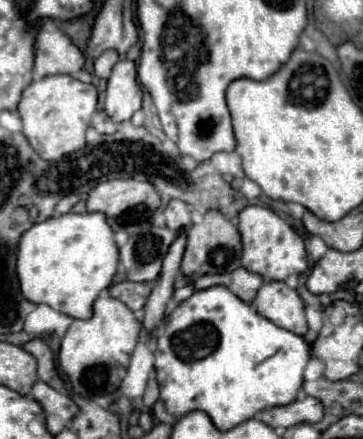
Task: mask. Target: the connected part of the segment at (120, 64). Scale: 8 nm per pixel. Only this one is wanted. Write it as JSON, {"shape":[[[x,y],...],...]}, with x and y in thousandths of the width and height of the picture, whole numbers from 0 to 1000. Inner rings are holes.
{"shape":[[[333,134],[317,144],[311,166],[295,185],[295,221],[289,221],[289,257],[317,276],[355,276],[372,253],[388,248],[394,207],[377,189],[377,153],[355,134]]]}

